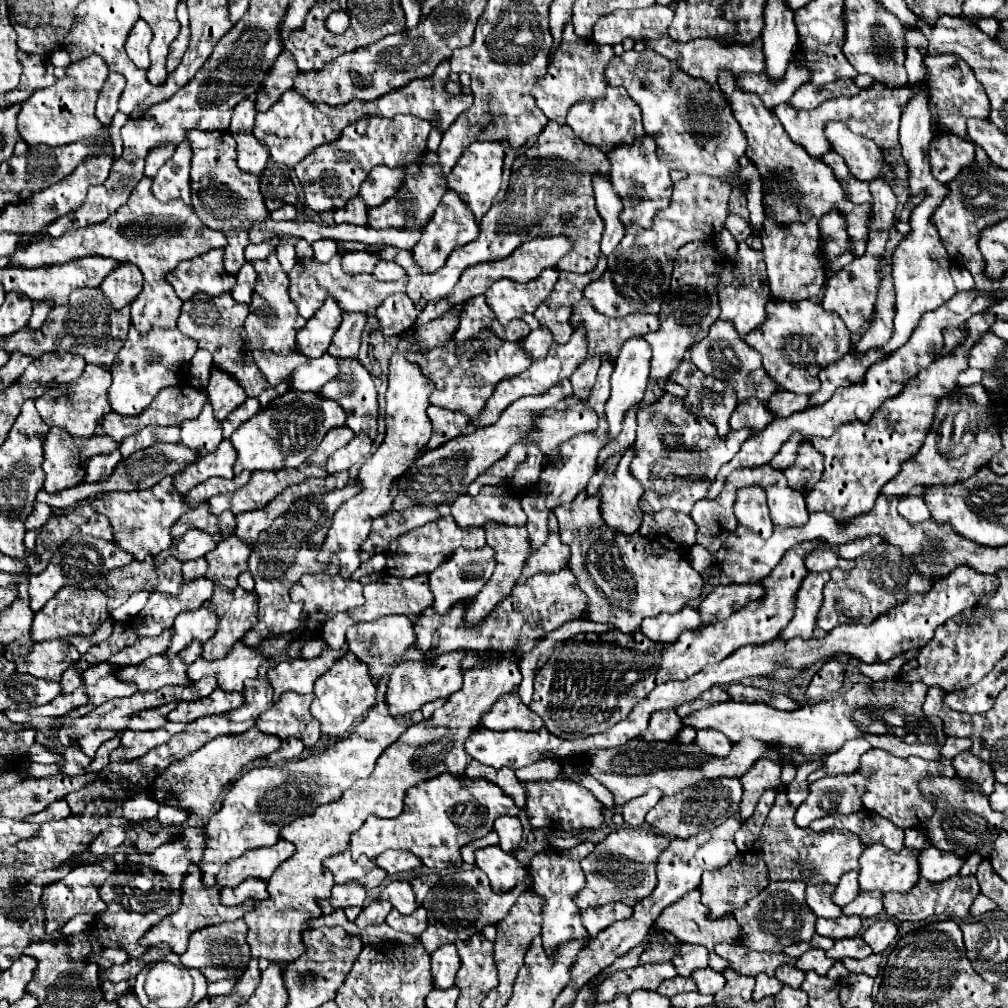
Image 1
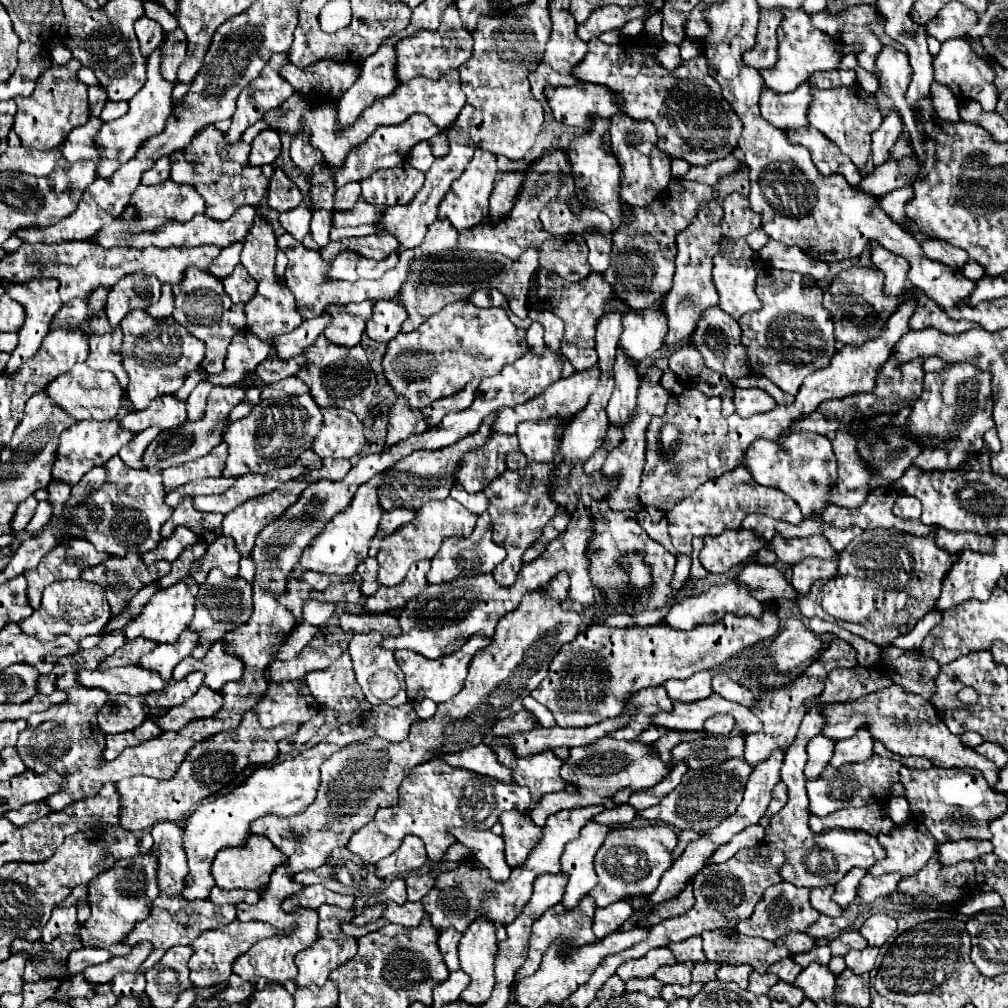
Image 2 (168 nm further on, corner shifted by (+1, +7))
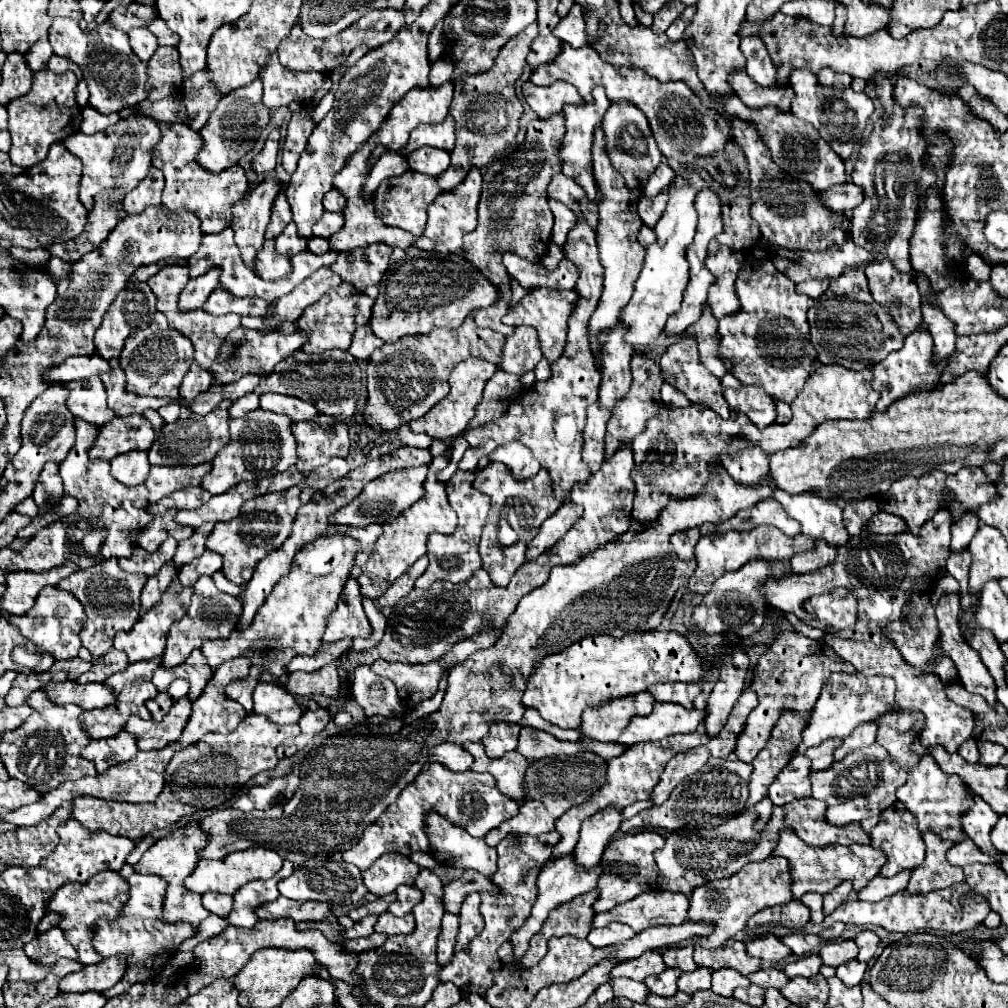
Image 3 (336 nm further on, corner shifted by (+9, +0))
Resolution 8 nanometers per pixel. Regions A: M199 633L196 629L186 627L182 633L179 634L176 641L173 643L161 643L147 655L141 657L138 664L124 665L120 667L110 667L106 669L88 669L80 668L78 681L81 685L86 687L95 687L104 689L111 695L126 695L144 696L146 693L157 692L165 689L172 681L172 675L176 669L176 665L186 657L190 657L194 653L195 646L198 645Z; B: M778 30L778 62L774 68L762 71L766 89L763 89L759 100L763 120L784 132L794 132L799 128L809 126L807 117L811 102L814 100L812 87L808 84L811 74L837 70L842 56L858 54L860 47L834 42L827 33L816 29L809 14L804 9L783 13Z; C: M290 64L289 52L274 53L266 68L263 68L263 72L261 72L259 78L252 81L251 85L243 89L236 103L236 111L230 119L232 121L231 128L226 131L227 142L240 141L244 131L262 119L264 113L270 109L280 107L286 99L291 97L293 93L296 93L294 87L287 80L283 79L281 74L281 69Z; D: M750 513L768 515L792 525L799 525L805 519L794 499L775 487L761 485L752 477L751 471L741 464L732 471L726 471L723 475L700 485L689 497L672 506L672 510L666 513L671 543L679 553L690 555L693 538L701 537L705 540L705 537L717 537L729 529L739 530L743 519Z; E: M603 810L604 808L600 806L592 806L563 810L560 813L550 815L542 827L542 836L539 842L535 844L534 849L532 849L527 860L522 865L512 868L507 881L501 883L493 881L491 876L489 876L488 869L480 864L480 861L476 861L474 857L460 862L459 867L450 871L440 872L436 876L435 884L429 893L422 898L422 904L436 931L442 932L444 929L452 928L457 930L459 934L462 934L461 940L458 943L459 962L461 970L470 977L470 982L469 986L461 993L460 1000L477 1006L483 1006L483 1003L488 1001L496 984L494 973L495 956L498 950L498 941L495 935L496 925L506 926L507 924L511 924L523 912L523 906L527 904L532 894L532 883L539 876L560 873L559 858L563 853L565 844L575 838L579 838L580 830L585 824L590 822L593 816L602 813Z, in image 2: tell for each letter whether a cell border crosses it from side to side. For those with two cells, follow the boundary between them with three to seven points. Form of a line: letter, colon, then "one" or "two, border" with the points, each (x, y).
A: two, border (137, 664), (153, 669), (168, 683)
B: two, border (807, 82), (799, 84), (788, 92), (775, 92), (768, 87), (766, 88)
C: one
D: one
E: two, border (496, 924), (485, 919), (478, 919), (462, 934)

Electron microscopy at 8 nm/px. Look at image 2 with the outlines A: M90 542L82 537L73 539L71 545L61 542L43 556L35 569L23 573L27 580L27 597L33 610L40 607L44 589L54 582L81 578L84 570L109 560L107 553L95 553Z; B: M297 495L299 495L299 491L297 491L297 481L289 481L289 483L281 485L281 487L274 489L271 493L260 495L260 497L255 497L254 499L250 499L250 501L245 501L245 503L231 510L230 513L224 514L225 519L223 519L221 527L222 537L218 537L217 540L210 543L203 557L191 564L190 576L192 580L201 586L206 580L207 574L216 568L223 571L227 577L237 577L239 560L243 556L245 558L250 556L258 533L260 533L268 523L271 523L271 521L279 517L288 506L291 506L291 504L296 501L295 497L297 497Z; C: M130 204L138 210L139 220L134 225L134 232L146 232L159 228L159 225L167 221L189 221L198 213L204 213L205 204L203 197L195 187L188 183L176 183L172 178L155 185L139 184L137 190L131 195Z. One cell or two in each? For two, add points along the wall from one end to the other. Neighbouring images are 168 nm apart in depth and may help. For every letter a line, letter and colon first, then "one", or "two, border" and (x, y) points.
A: one
B: two, border (222, 536), (230, 536), (234, 541), (235, 548), (242, 556)
C: one

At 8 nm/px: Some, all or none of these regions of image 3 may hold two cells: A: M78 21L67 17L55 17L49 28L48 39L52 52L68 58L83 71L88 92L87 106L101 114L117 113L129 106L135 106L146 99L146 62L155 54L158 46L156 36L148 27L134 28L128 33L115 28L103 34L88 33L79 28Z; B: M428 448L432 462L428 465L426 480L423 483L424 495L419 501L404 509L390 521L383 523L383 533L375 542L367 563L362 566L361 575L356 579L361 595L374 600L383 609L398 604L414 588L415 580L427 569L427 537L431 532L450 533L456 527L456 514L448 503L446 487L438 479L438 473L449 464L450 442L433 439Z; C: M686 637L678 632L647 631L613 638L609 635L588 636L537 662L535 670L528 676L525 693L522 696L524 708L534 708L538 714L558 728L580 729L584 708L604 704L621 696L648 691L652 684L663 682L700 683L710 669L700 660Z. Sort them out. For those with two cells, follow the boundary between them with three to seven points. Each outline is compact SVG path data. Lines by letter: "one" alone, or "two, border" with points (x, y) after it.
A: two, border (128, 33), (130, 49), (145, 63)
B: two, border (425, 555), (421, 555), (375, 601)
C: one

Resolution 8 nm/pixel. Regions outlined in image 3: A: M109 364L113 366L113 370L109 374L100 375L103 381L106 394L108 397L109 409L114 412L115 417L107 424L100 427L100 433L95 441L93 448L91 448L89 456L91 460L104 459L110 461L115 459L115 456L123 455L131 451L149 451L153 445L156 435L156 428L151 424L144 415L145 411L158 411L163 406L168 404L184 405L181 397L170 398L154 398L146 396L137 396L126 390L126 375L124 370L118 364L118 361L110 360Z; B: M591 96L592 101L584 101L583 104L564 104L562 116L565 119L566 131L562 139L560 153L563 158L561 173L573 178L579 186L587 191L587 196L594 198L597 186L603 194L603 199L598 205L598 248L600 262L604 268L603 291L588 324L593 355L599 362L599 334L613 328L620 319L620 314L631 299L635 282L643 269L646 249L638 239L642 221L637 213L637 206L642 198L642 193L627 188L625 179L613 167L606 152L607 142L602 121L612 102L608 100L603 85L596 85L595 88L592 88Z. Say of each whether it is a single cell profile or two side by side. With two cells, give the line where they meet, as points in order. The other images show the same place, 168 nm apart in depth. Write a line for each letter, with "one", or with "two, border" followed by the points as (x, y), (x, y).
A: two, border (143, 414), (135, 413), (115, 417)
B: two, border (601, 123), (593, 130), (590, 148), (593, 180), (597, 185)

